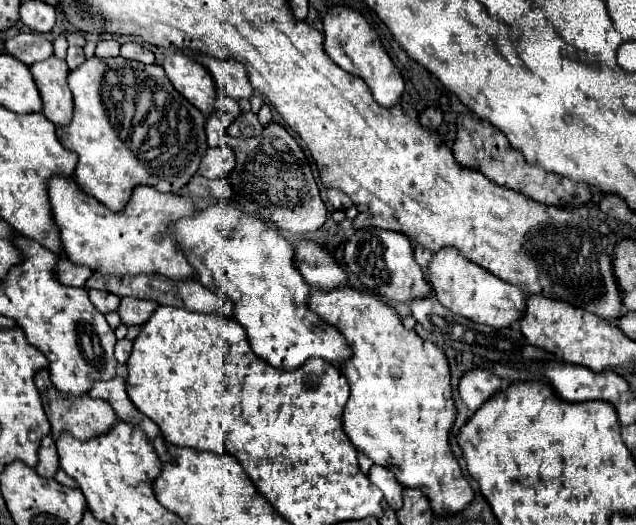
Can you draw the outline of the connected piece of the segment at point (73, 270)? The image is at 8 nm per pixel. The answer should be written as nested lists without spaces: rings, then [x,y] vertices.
[[[63,256],[63,258],[59,258],[59,262],[55,266],[55,276],[65,286],[85,286],[87,278],[91,276],[91,268],[73,264],[69,258]]]

